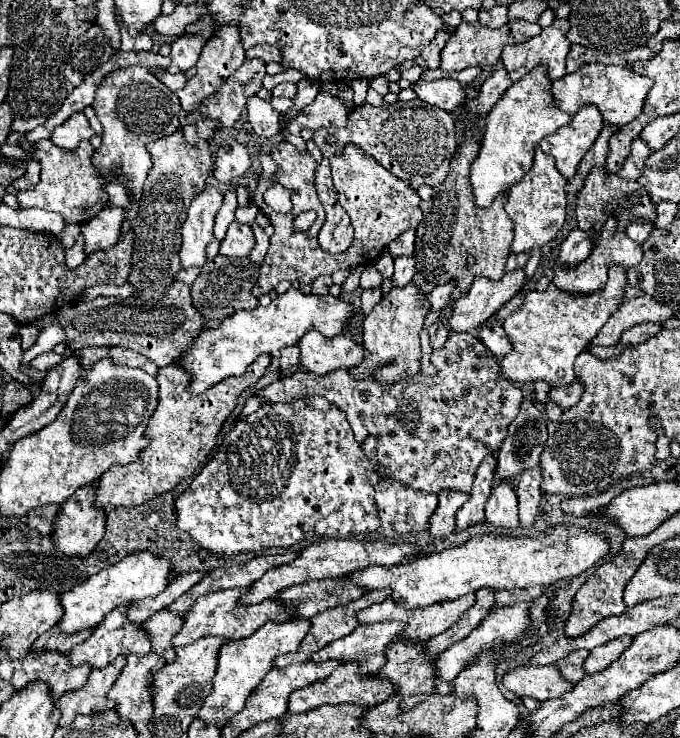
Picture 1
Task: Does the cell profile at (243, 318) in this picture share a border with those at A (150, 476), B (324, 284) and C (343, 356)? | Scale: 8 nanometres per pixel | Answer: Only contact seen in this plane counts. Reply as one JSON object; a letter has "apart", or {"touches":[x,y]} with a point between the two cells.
{"A":{"touches":[220,380]},"B":{"touches":[318,294]},"C":{"touches":[321,334]}}

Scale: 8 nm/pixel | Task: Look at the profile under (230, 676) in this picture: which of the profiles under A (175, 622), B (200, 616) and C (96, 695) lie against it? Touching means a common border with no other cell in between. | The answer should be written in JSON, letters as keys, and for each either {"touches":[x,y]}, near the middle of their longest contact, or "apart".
{"A":"apart","B":{"touches":[259,628]},"C":"apart"}

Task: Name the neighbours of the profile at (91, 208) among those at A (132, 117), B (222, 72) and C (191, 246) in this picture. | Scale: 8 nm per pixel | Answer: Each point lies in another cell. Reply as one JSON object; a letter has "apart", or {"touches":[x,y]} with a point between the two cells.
{"A":{"touches":[102,170]},"B":"apart","C":"apart"}

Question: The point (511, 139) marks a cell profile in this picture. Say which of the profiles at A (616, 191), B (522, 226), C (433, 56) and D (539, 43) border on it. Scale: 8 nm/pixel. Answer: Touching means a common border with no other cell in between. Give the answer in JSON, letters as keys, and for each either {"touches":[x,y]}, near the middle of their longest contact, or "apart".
{"A":"apart","B":{"touches":[527,171]},"C":"apart","D":{"touches":[532,68]}}

